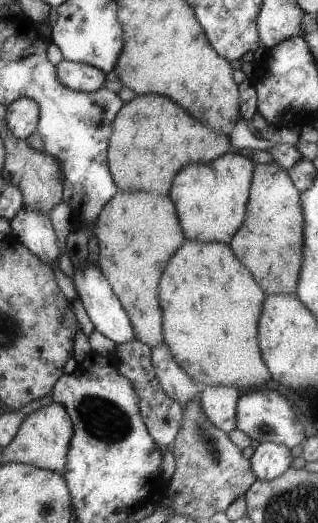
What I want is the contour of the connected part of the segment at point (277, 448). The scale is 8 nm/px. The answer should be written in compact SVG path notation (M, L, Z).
M274 442L259 444L250 458L258 479L264 481L270 481L286 472L292 459L288 447Z

